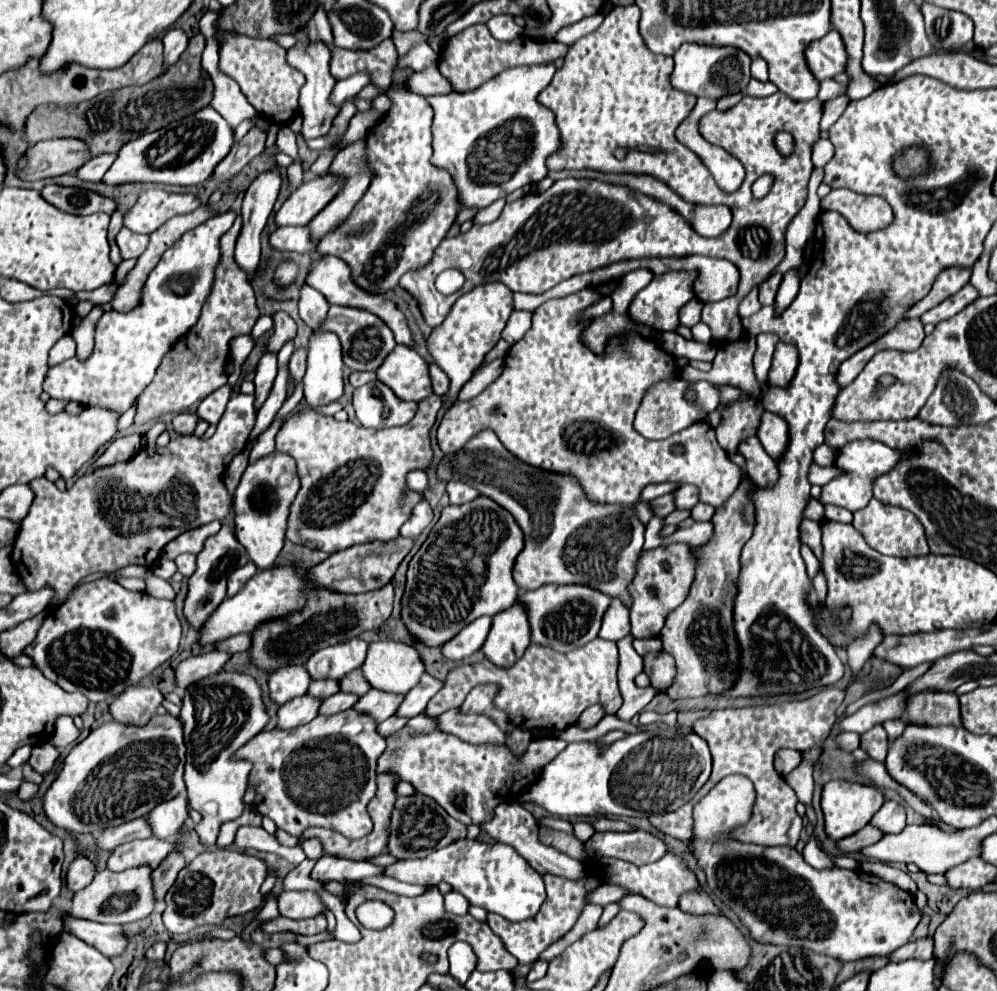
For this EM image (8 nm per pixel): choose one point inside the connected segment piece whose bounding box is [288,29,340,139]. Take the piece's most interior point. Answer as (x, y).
(312, 58)

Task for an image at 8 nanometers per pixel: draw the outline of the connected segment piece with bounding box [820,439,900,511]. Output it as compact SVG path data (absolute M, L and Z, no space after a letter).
M874 439L846 443L844 447L838 449L836 461L834 461L834 465L842 473L822 487L820 501L824 505L838 505L838 507L844 507L848 511L858 511L858 509L866 507L868 501L872 499L872 483L874 483L876 475L888 473L898 463L898 459L900 459L900 455L894 449L890 449L888 445L874 441Z

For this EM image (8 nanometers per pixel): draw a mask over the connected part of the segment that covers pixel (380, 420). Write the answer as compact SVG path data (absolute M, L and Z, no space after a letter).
M380 381L368 383L354 391L354 411L358 421L364 427L384 429L384 427L406 425L414 417L416 409L418 409L418 403L400 401L392 393L392 389L388 389Z

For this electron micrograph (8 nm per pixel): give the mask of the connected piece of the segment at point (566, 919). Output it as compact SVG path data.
M588 857L584 869L586 869L584 879L576 879L576 881L566 879L566 877L556 877L556 875L544 875L546 901L540 907L540 911L536 913L536 917L530 917L528 921L512 923L512 921L500 917L500 915L488 913L486 921L488 921L490 929L504 941L504 947L508 949L508 953L516 955L516 959L520 961L520 965L534 963L544 949L548 949L552 943L560 941L574 927L574 923L578 921L580 913L586 907L586 897L590 895L590 891L598 889L602 885L602 881L604 881L602 879L602 865L600 865L600 861Z

